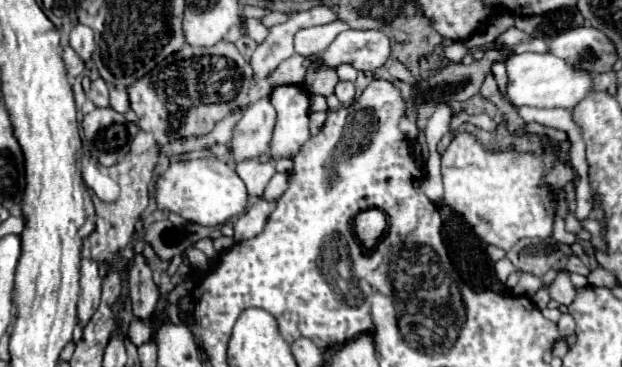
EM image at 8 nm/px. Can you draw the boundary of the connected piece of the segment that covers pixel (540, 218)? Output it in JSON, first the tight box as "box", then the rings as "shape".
{"box":[442,134,554,250],"shape":[[[458,134],[442,152],[444,202],[464,216],[476,236],[510,250],[520,238],[548,238],[554,222],[554,196],[542,180],[542,156],[522,152],[488,152],[472,134]]]}

